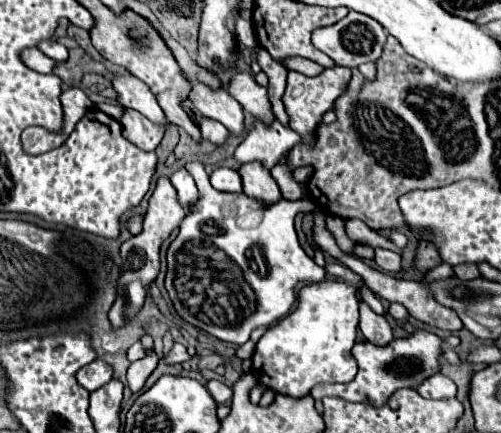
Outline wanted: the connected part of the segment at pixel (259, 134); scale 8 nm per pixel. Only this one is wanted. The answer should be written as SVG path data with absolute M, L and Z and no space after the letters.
M276 120L270 126L254 122L254 128L236 148L234 158L238 164L258 160L266 170L272 170L280 162L280 158L298 144L298 140L300 138L296 138L294 130L280 126L280 122Z

